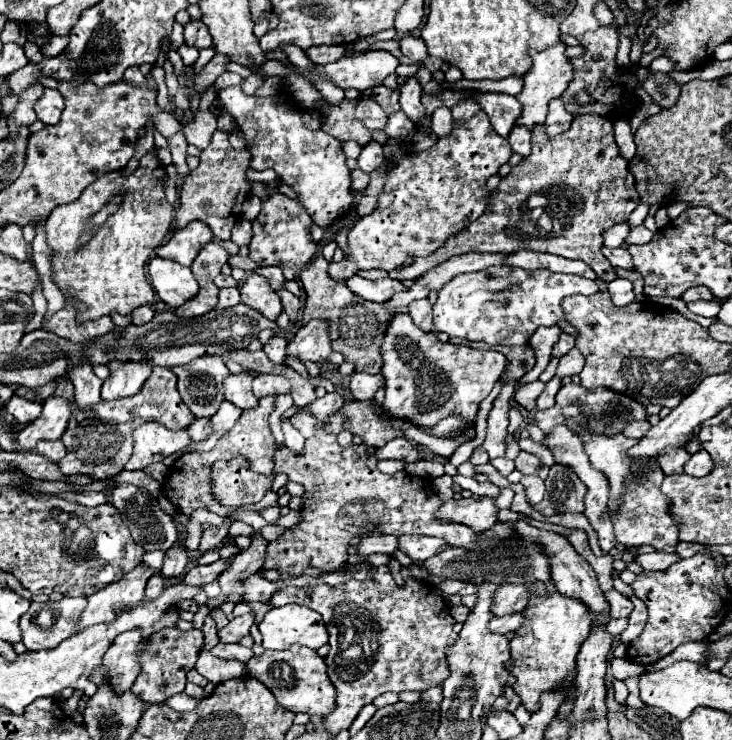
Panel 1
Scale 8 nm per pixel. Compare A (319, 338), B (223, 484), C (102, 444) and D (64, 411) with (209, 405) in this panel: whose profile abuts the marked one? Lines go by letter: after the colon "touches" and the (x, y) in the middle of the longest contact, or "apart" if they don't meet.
A: apart
B: apart
C: touches (180, 394)
D: apart

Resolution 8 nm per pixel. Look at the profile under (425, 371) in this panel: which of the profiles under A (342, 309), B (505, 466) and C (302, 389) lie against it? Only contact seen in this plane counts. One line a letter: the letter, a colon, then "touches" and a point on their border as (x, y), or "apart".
A: touches (383, 337)
B: apart
C: apart

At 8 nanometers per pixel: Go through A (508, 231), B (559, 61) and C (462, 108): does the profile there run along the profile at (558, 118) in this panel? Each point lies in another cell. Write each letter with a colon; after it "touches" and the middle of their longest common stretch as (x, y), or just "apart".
A: touches (558, 134)
B: touches (547, 107)
C: apart

